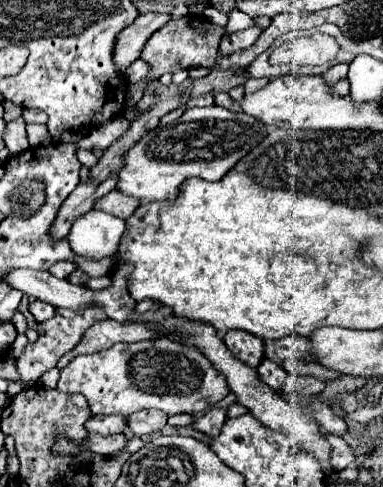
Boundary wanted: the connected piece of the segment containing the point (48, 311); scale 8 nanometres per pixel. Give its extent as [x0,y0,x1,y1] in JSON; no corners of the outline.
[29,300,55,322]

